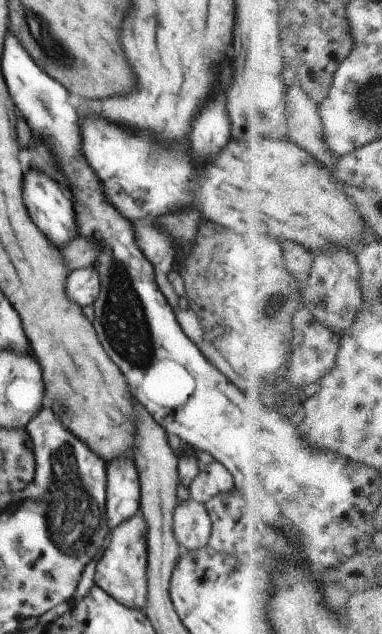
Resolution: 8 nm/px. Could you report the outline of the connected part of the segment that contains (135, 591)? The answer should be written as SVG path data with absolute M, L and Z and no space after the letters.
M141 512L118 524L112 530L106 549L95 566L95 584L126 607L142 609L145 606L145 595L148 593L147 531L147 521Z

